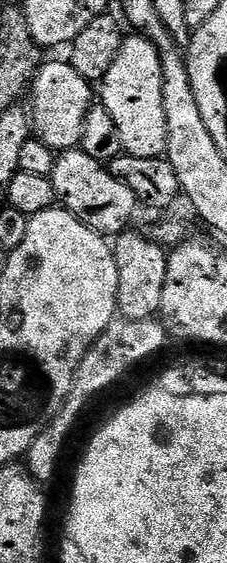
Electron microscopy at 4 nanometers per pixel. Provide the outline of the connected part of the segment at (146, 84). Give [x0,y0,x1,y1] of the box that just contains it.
[97,33,166,159]

